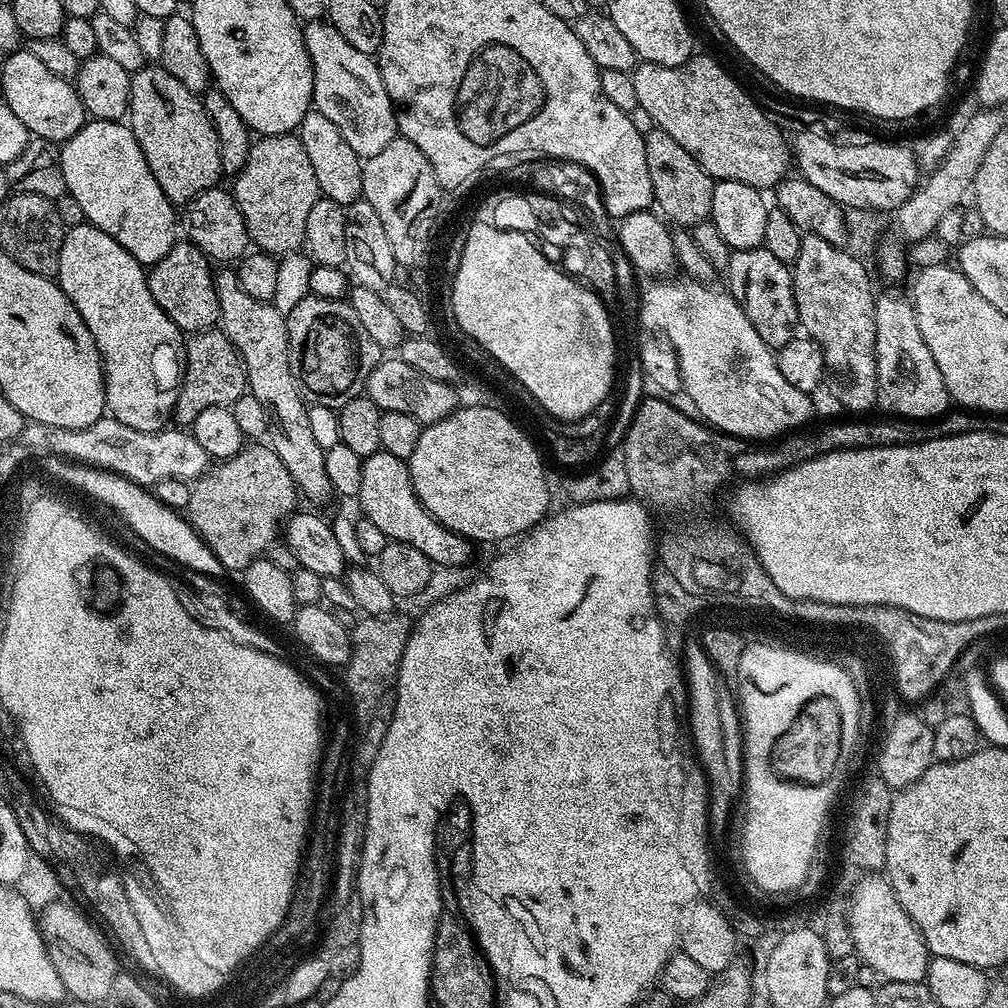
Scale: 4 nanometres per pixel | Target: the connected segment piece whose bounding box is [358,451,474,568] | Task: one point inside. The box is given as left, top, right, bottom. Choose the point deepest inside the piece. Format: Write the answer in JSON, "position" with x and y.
{"position":[388,498]}

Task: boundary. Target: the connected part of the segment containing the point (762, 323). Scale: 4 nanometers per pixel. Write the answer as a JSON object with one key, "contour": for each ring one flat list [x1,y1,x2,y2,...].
{"contour":[[762,246,733,251,726,269,727,291,731,292,736,304,742,306,746,318,750,318,758,330,758,338,762,338,762,342,773,350,786,346,786,342,798,335,799,312,795,304,792,271,789,265,778,262,778,258]]}

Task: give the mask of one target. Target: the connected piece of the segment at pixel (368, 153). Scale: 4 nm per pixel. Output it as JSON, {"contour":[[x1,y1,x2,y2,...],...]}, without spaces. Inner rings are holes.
{"contour":[[323,19,314,20,303,25,304,41,306,50,310,54,312,63,312,77,314,78,314,90,312,91,312,102,315,111,326,114,338,130,342,130,342,138,346,138,346,143,354,149,354,154,358,154,361,161,374,158,374,154,380,153,384,147,390,146,398,134,396,127,396,108,392,104,390,94,386,94,386,86,382,82,380,65,373,57,362,54,362,50,354,50,334,26]]}

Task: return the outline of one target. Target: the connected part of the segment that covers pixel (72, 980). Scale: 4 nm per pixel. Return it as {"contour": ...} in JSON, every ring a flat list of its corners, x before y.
{"contour":[[57,898,38,912,40,937,44,939,50,962,54,964,54,970,58,970,64,991,73,1001,89,1006,106,1001,115,989,116,956,104,941,103,934,74,905,62,901]]}

